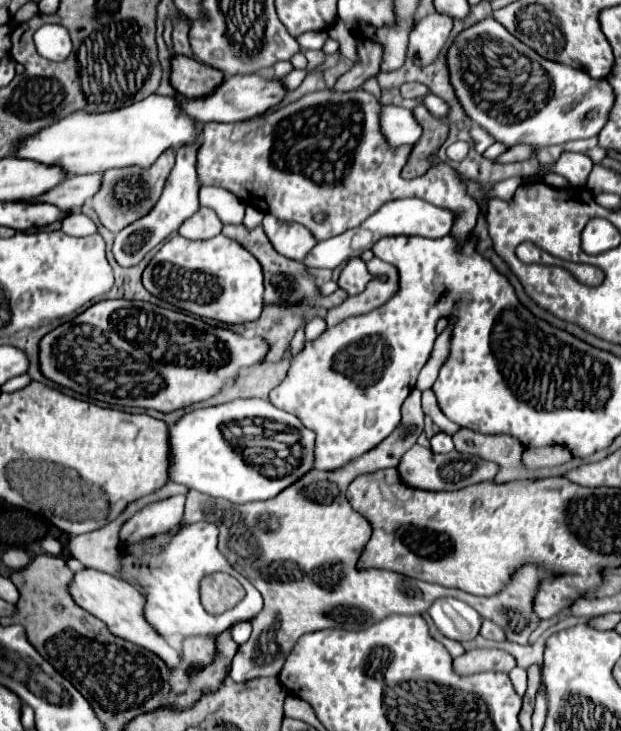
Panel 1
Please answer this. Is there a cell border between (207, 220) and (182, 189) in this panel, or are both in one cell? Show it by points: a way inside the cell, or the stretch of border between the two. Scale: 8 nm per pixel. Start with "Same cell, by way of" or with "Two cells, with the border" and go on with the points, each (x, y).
Two cells, with the border (177, 233), (177, 231), (180, 229), (180, 226), (188, 218), (190, 218), (190, 216), (193, 216), (200, 209), (201, 205)

